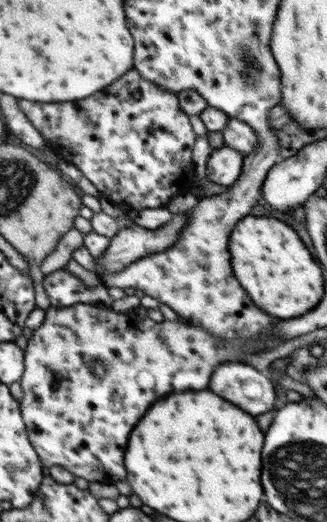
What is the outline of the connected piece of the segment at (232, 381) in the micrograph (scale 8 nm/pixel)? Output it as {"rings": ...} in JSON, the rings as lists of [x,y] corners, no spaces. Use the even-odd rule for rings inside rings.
{"rings":[[[239,362],[219,364],[211,376],[209,390],[217,396],[237,404],[251,416],[275,409],[277,394],[273,382],[255,368]]]}

